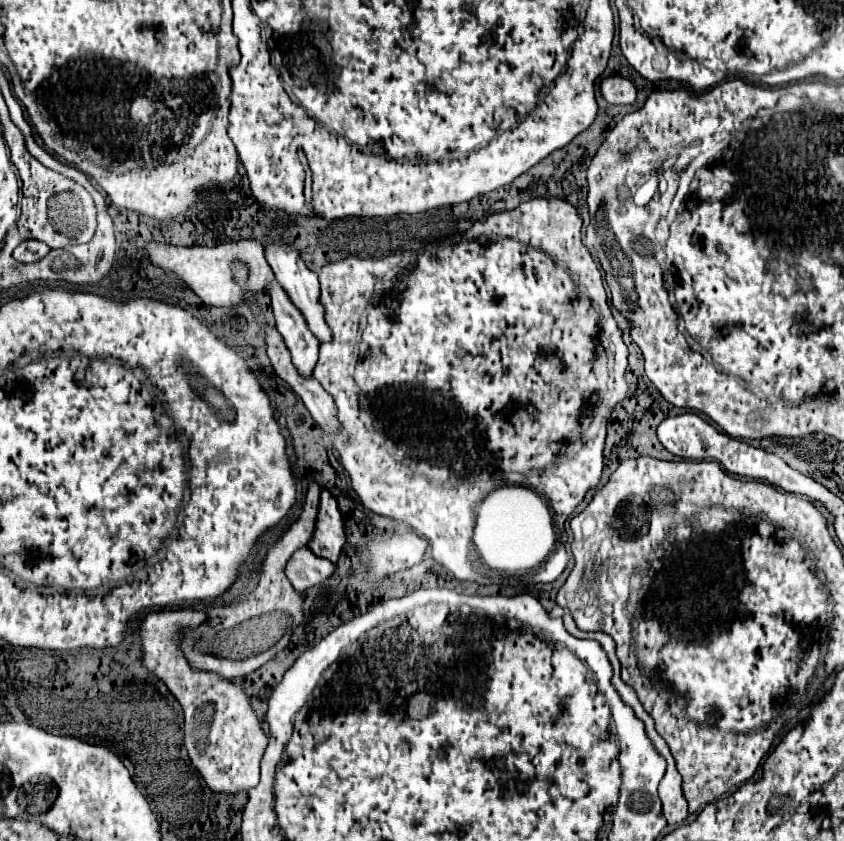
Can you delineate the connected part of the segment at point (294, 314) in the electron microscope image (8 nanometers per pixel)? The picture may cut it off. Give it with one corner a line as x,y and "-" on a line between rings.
269,282
269,296
277,320
277,330
291,352
293,364
303,376
311,376
319,356
319,342
315,342
315,336
311,330
307,330
303,314
299,314
299,308
289,302
291,298
287,298
287,292
279,286
279,282

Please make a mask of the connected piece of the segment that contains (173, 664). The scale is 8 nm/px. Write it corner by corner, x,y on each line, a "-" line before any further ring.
165,610
153,612
139,624
143,642
143,666
151,670
181,702
185,716
185,748
191,764
199,770
205,784
215,794
241,794
259,784
259,762
267,748
267,736
255,716
247,694
241,686
219,678
211,672
193,670
175,646
181,626
197,626
205,620
205,612
197,610

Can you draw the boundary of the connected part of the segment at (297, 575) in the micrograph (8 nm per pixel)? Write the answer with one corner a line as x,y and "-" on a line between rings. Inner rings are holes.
299,548
285,566
285,576
297,592
303,592
335,572
335,564
315,556
309,548

